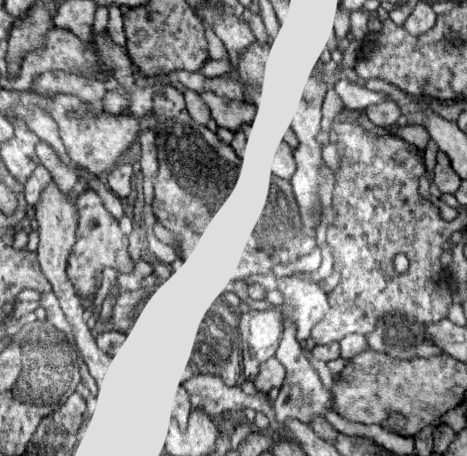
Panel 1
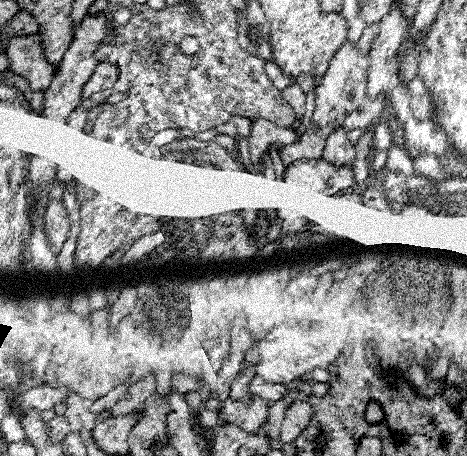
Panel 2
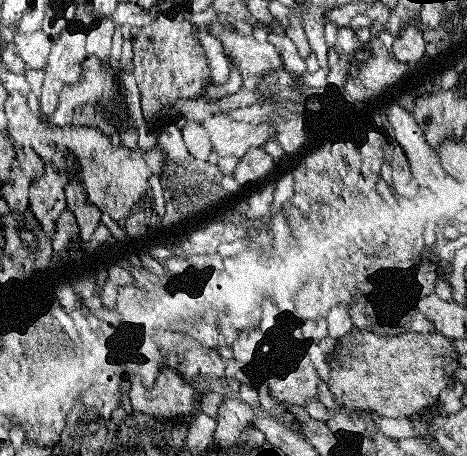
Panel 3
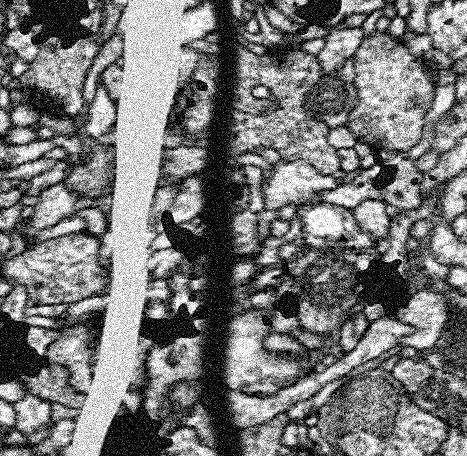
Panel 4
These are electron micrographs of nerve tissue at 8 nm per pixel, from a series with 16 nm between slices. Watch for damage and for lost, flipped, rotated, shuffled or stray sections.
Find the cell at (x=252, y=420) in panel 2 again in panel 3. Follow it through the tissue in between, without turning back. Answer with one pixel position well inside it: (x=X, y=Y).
(x=47, y=198)

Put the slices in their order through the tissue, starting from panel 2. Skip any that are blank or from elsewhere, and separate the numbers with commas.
2, 1, 4, 3

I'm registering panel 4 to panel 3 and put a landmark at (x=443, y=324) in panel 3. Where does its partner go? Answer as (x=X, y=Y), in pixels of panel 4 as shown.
(x=348, y=46)

